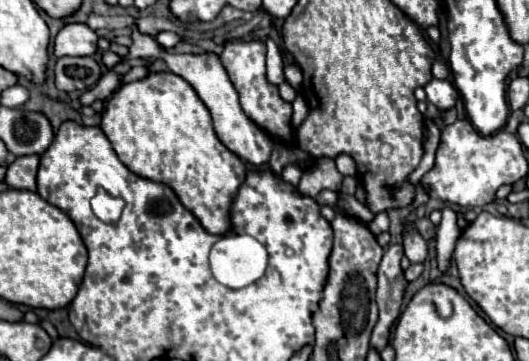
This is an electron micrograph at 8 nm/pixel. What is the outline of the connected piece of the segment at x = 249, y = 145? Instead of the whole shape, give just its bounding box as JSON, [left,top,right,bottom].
[126,30,272,166]

